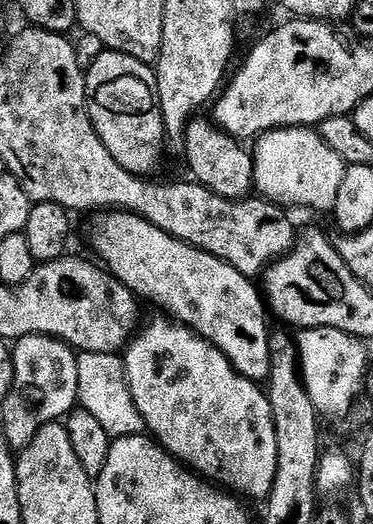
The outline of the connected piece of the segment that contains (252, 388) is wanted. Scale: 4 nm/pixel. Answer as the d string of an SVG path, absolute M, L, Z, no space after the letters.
M159 316L140 334L137 332L122 353L124 380L144 420L145 430L181 465L209 482L237 494L267 499L278 471L278 439L267 392L240 374L226 354L206 338L167 316Z

